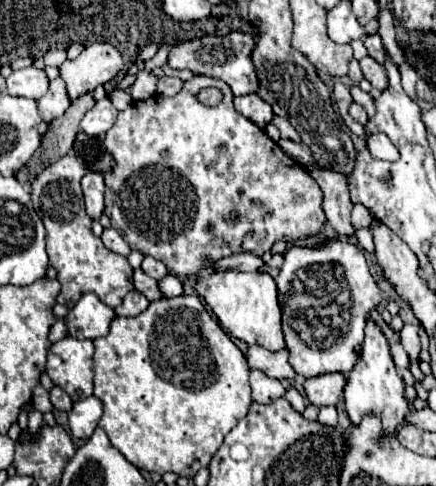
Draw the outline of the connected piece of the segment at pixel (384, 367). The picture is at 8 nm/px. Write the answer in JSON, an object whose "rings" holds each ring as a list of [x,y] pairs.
{"rings":[[[369,319],[367,331],[365,331],[365,341],[359,349],[359,361],[347,375],[347,385],[345,385],[345,393],[343,393],[345,409],[349,413],[351,423],[357,425],[363,419],[363,415],[367,415],[367,413],[379,413],[383,429],[393,435],[395,429],[403,423],[405,415],[409,413],[409,403],[407,403],[403,391],[405,391],[405,383],[395,371],[395,363],[389,353],[389,343],[387,343],[385,335],[381,333],[379,325],[373,319]]]}

